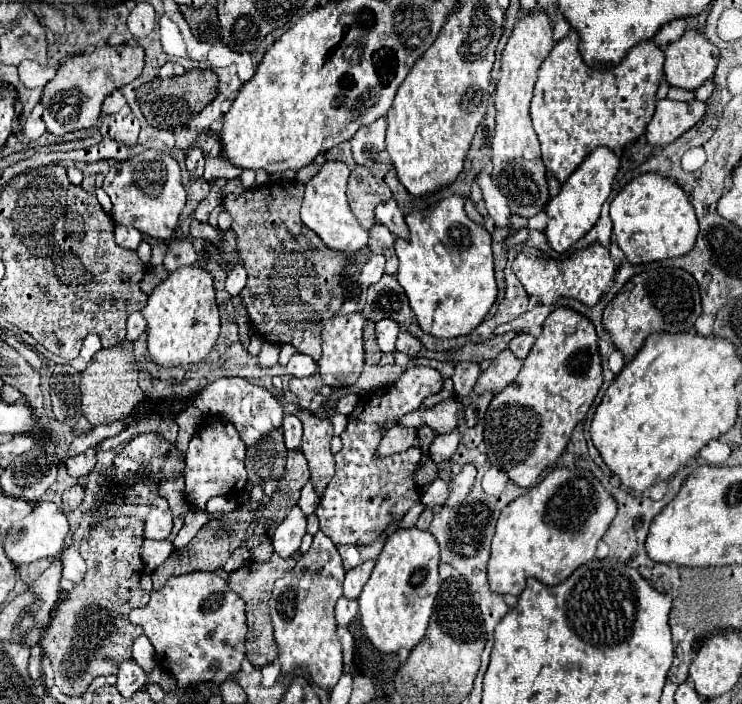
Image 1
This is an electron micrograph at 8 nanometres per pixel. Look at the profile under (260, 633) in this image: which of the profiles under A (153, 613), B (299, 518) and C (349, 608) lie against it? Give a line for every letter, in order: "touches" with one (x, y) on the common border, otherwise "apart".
A: touches (245, 615)
B: touches (282, 556)
C: apart

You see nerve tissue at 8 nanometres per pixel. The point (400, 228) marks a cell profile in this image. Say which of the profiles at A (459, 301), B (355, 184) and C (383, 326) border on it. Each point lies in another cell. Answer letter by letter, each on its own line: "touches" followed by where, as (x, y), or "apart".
A: touches (407, 229)
B: touches (377, 205)
C: apart

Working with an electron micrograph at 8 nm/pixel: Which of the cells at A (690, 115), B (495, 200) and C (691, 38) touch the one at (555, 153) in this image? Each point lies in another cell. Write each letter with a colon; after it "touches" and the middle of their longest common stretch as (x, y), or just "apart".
A: touches (651, 117)
B: apart
C: touches (663, 63)

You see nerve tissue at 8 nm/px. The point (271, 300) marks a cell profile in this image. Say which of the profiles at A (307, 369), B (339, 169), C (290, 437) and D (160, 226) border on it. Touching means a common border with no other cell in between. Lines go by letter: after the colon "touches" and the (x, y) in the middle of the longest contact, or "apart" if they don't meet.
A: touches (307, 355)
B: touches (313, 230)
C: apart
D: apart

